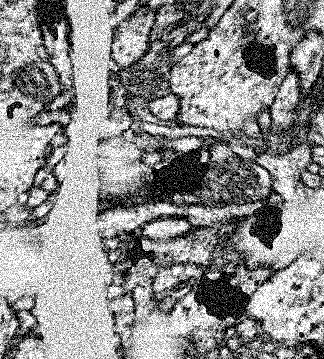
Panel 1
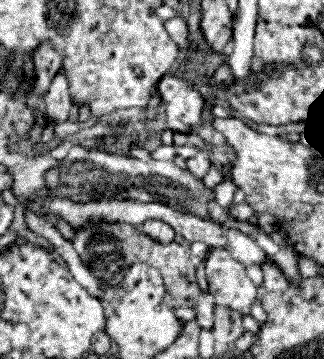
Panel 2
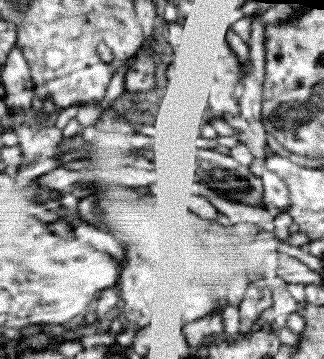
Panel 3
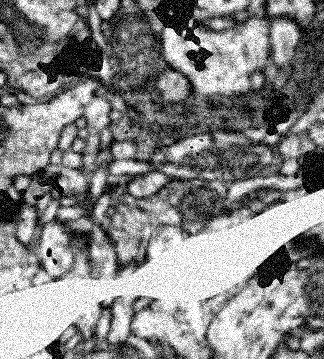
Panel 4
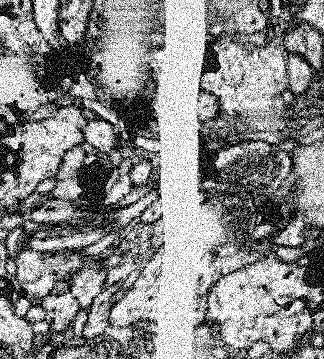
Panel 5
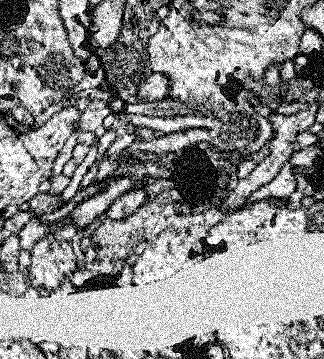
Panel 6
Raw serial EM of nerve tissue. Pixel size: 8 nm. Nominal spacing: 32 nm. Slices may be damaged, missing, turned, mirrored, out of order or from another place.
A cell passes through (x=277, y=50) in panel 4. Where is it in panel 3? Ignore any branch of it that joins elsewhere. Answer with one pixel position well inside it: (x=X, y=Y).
(x=17, y=83)

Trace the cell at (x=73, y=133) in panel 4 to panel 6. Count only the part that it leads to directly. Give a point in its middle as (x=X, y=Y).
(x=64, y=156)

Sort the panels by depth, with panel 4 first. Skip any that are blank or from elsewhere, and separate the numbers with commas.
4, 5, 6, 1, 2, 3

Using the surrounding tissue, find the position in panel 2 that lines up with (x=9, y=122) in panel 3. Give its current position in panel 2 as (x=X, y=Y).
(x=2, y=154)

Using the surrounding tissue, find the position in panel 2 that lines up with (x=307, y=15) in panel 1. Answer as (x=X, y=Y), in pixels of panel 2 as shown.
(x=52, y=21)

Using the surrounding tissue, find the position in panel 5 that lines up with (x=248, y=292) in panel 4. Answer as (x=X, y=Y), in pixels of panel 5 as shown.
(x=262, y=272)

